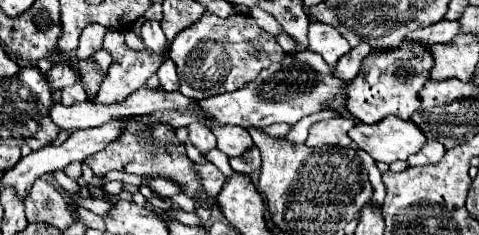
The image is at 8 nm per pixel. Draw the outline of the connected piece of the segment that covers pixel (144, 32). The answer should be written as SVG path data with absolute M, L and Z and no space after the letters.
M145 21L141 25L141 39L151 53L167 53L167 37L159 21Z

